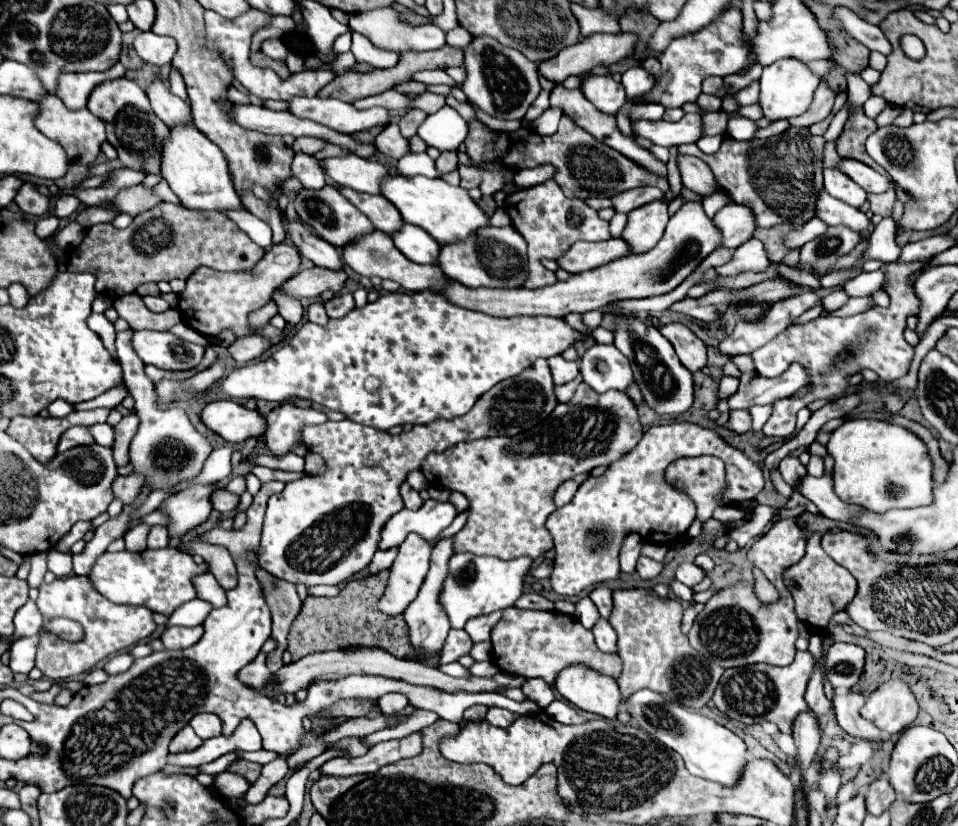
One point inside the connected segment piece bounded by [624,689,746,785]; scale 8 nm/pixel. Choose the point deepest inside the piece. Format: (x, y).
(710, 751)

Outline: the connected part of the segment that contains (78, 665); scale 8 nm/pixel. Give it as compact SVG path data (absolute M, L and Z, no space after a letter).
M62 577L48 585L40 585L38 595L38 607L44 615L44 619L54 617L70 617L78 621L84 627L84 641L80 643L68 643L58 639L52 633L44 633L40 639L38 655L36 655L36 667L48 677L50 681L68 681L76 675L88 673L94 665L104 661L106 657L130 649L138 641L150 637L156 629L156 623L152 619L152 611L146 607L134 607L134 605L118 605L102 597L98 591L92 589L88 577Z

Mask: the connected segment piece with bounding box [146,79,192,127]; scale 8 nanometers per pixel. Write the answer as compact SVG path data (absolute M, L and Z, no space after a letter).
M154 79L148 89L146 95L150 99L152 111L168 125L174 127L176 123L192 123L192 111L190 105L186 101L182 101L180 97L172 95L170 89L164 85L162 79Z

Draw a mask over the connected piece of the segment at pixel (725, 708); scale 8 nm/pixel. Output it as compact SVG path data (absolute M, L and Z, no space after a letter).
M798 651L794 663L788 667L772 667L766 663L758 663L740 669L726 669L712 701L716 709L724 713L728 719L740 721L744 725L768 719L770 723L776 723L782 733L792 733L794 719L798 717L798 713L808 709L804 701L804 691L812 669L814 669L814 657L808 651Z

